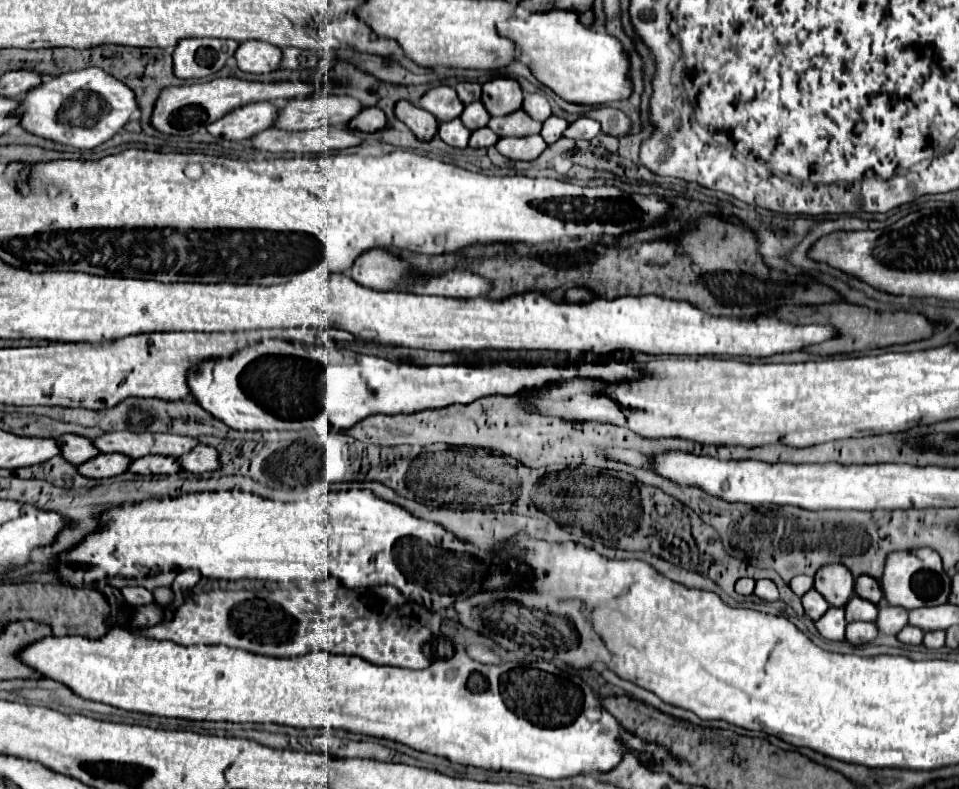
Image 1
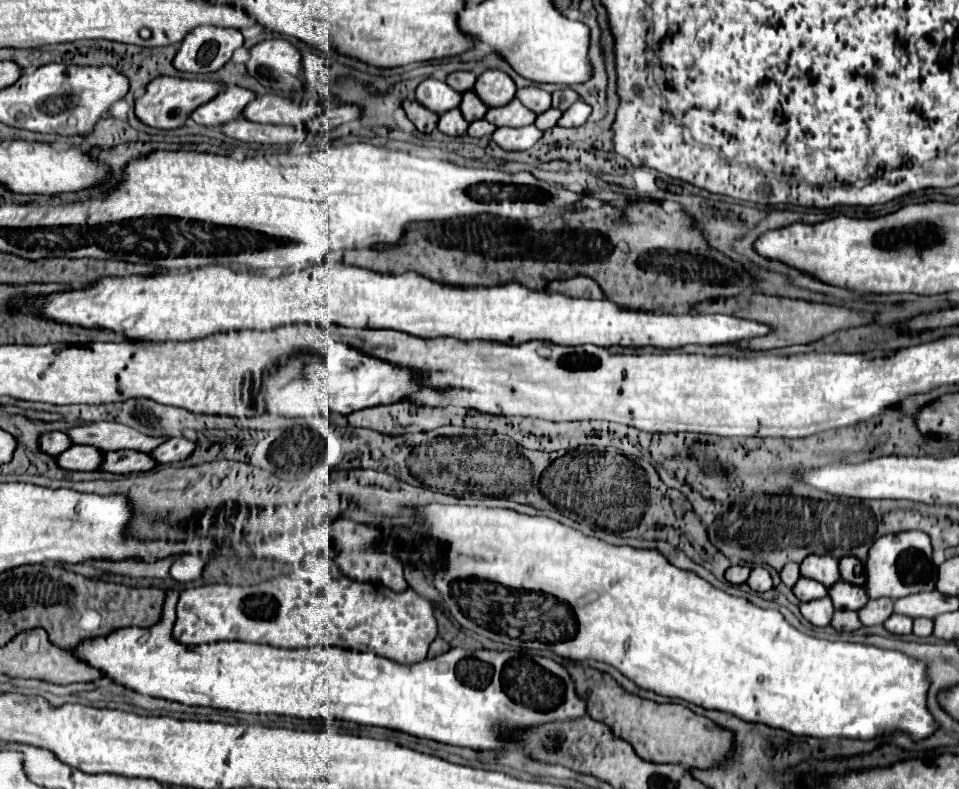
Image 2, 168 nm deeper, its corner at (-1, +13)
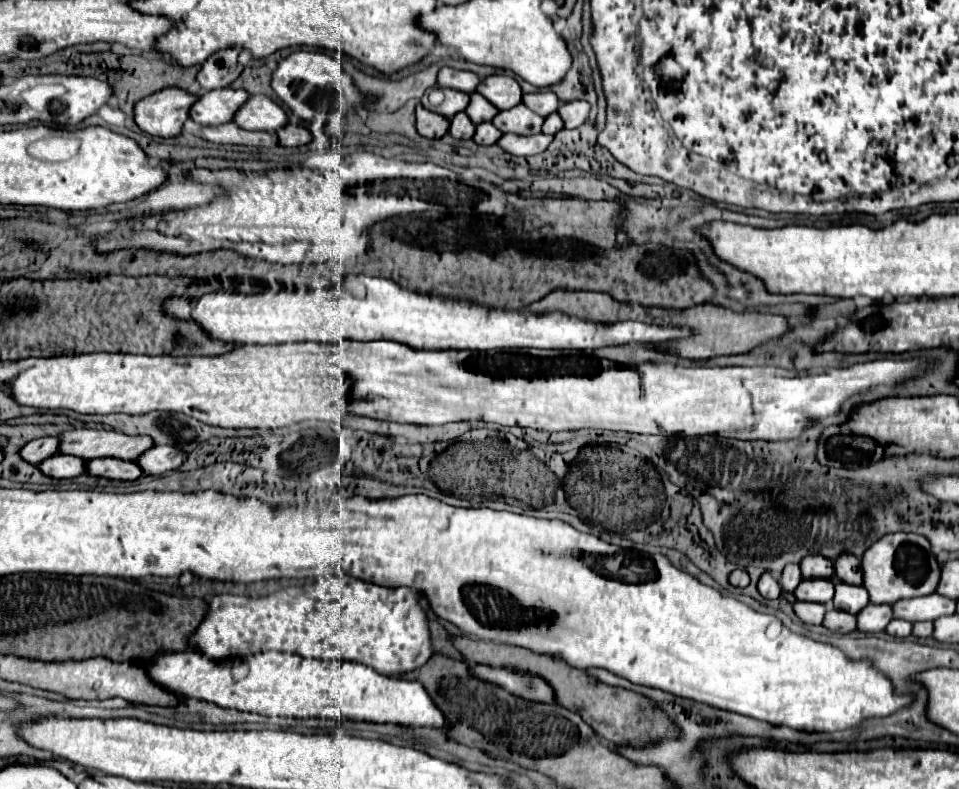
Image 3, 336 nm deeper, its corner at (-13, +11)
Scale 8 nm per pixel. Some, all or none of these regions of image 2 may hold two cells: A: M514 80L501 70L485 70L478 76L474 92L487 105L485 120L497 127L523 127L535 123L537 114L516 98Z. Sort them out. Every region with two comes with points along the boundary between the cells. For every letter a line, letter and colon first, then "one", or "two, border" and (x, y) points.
A: two, border (515, 98), (503, 105), (488, 107)

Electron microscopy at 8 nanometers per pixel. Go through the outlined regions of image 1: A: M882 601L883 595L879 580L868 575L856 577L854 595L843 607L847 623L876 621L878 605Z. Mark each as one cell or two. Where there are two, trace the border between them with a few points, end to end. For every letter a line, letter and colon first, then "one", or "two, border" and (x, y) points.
A: two, border (854, 594), (866, 598), (877, 605)

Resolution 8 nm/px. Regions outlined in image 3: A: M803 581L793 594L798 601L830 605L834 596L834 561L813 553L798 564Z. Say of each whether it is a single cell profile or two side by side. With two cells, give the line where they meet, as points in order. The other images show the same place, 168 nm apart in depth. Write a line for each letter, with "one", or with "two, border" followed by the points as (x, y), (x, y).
A: two, border (803, 579), (812, 577), (834, 579)

